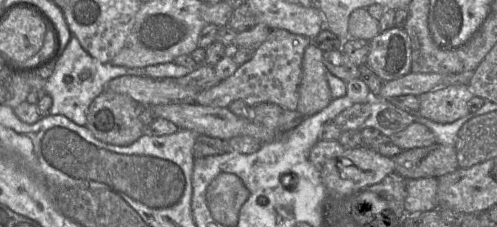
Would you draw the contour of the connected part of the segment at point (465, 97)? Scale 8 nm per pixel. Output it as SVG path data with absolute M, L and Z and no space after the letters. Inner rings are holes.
M466 84L437 88L418 96L418 115L440 124L452 123L470 113L468 102L473 96Z

